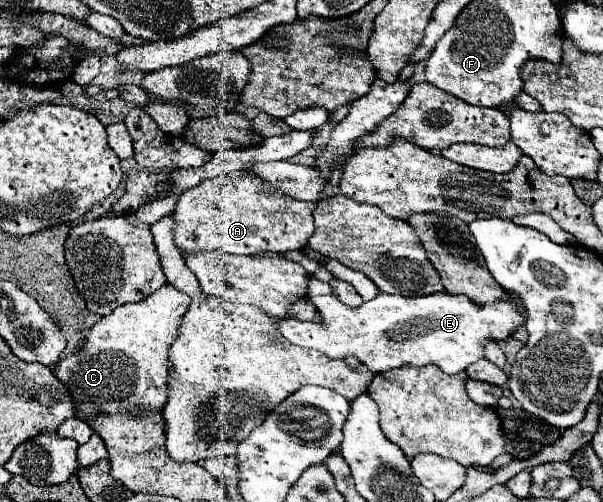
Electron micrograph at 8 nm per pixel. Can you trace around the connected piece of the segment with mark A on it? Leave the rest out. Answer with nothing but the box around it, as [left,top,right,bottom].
[174,176,316,254]

